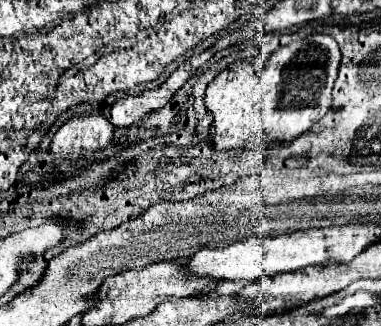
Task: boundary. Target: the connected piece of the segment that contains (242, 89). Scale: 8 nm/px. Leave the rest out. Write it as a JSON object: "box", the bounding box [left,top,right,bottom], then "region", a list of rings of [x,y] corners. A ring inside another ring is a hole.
{"box":[204,33,340,149],"region":[[[318,33],[270,53],[266,63],[256,63],[249,58],[249,66],[253,67],[249,71],[235,68],[233,77],[232,71],[220,71],[204,95],[206,107],[214,115],[214,147],[254,149],[254,145],[268,145],[276,139],[294,139],[310,129],[332,105],[330,93],[338,77],[340,59],[336,39]]]}

